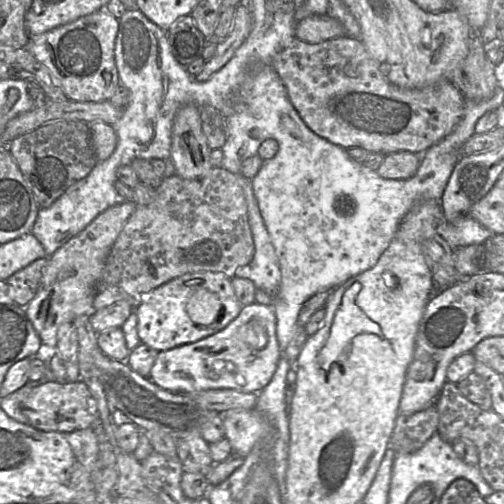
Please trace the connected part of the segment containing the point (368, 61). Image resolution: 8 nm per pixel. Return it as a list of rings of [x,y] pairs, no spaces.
[[[344,36],[341,38],[326,40],[320,43],[310,44],[295,37],[287,47],[283,48],[274,57],[273,67],[286,89],[288,98],[292,106],[295,108],[303,122],[315,134],[343,149],[359,147],[372,153],[382,153],[384,155],[400,151],[407,151],[421,155],[427,149],[437,144],[455,129],[455,127],[461,120],[465,109],[466,99],[450,80],[440,80],[419,88],[402,88],[393,84],[382,72],[380,64],[370,56],[370,54],[358,38]]]

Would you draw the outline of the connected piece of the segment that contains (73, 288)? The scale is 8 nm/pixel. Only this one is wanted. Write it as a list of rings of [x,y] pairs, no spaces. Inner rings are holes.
[[[123,202],[108,208],[47,258],[37,292],[24,307],[43,345],[55,347],[57,332],[62,324],[96,312],[93,302],[105,261],[135,208],[135,202]]]

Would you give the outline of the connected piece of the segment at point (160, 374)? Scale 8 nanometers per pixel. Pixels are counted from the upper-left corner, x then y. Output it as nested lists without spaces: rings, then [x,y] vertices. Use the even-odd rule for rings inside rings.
[[[253,302],[243,306],[239,315],[217,333],[160,351],[148,378],[176,394],[223,388],[259,393],[271,381],[281,356],[273,306]]]

